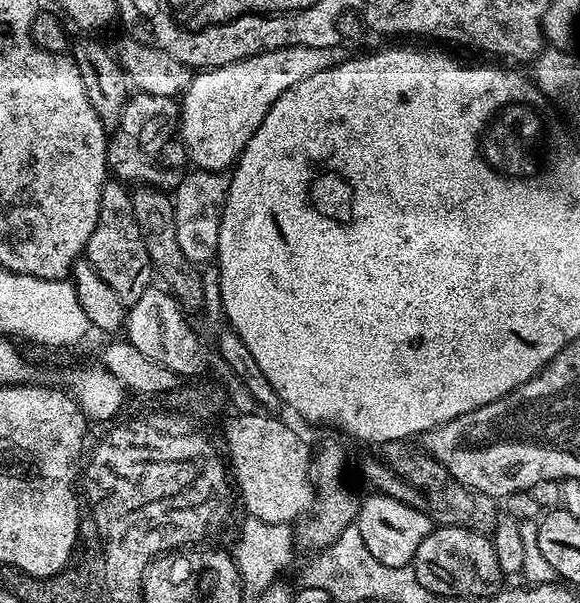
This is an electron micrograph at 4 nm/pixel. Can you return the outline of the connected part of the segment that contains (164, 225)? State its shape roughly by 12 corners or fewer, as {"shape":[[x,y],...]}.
{"shape":[[131,192],[152,269],[184,313],[203,304],[203,276],[177,243],[175,202]]}

